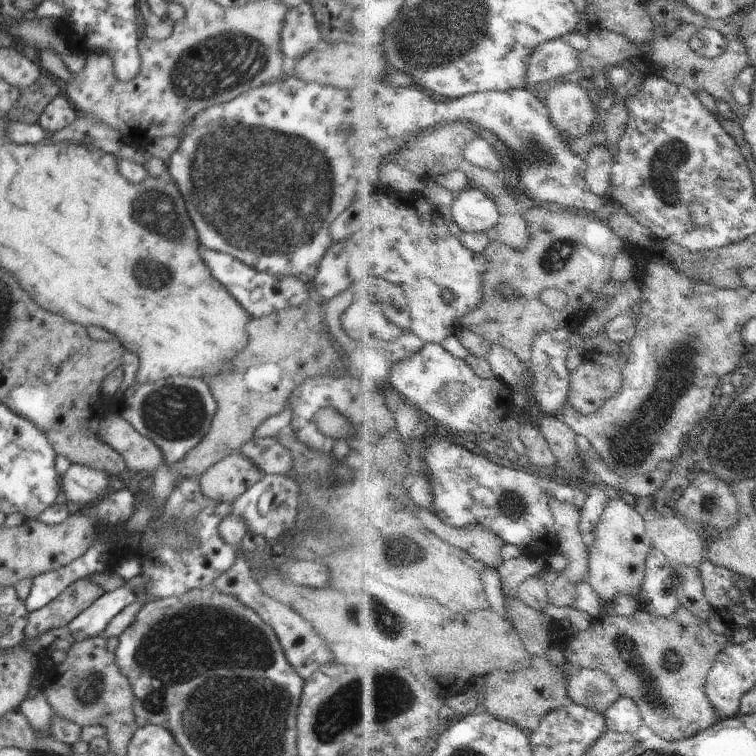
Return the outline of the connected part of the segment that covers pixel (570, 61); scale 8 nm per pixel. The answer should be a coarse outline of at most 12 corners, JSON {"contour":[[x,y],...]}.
{"contour":[[562,39],[538,48],[527,85],[562,79],[583,66]]}

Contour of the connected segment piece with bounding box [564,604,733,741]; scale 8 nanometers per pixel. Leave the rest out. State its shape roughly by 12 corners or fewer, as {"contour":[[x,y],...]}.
{"contour":[[681,604],[598,618],[564,650],[611,674],[671,741],[720,721],[732,638]]}

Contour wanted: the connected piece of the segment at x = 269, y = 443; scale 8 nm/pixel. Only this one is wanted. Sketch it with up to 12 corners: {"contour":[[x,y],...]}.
{"contour":[[276,437],[240,448],[263,472],[288,475],[293,454]]}

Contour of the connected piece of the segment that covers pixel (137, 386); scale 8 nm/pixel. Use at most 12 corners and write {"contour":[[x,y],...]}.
{"contour":[[125,349],[118,414],[183,460],[210,430],[217,402],[202,378],[141,383]]}

